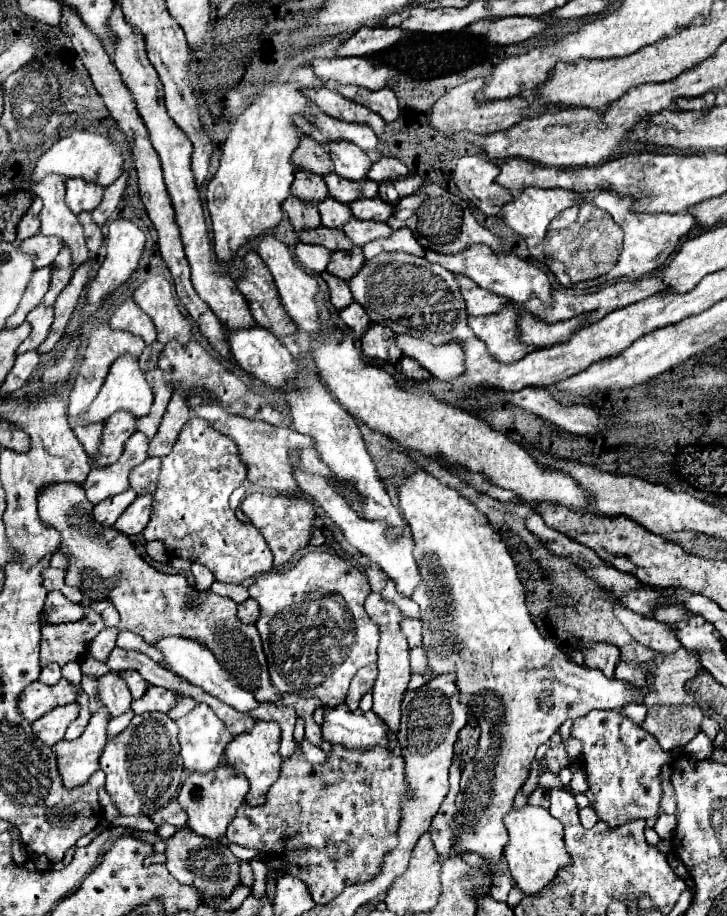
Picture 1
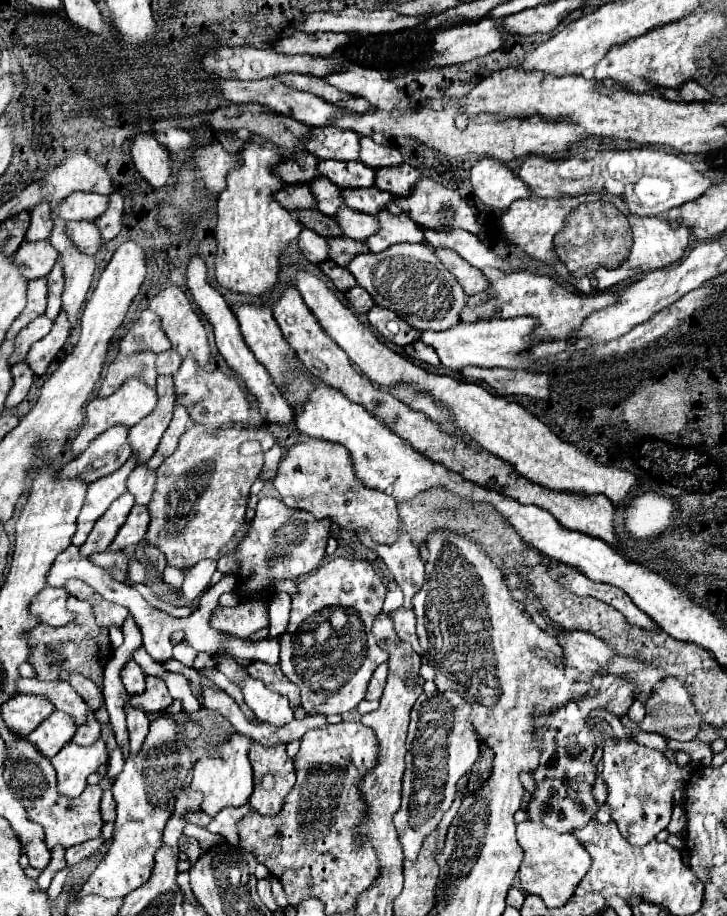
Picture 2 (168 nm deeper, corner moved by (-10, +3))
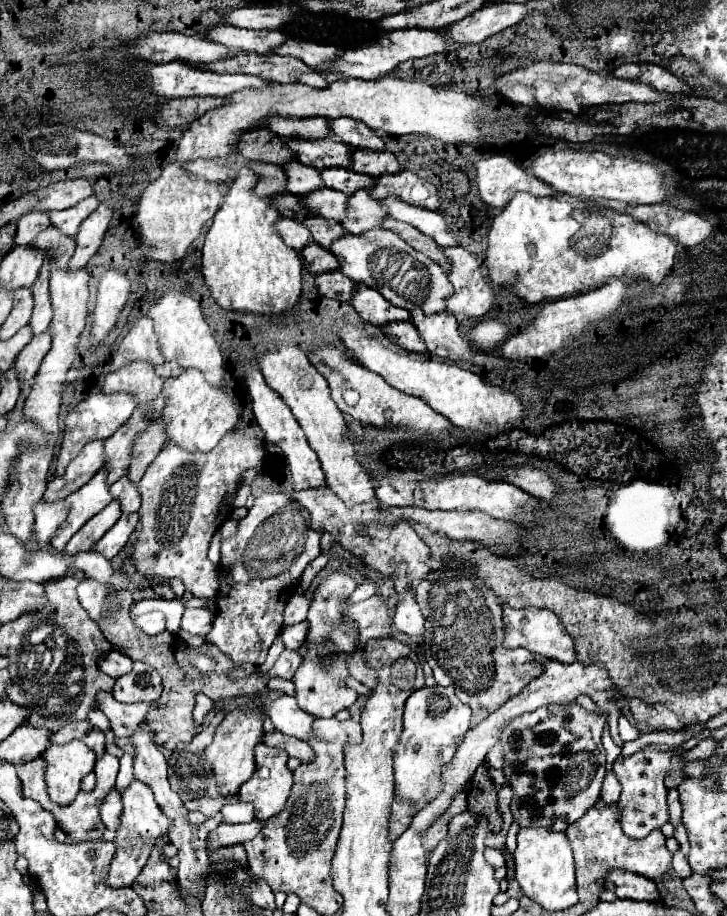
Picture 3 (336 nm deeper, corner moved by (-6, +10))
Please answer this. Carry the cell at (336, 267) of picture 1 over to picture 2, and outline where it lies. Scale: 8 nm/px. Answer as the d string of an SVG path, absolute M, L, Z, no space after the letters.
M348 237L328 239L328 245L330 245L330 259L340 267L348 267L356 255L368 251L368 247L362 241L354 241Z

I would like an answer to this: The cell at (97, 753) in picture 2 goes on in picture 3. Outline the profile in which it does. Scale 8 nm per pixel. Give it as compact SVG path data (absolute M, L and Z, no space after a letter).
M80 740L62 746L50 744L40 758L46 760L44 780L48 796L58 806L66 806L76 798L82 778L94 770L96 762L94 752Z

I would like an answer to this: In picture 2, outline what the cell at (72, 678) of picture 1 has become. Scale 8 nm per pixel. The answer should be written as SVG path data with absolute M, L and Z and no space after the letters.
M90 711L86 723L78 727L78 731L76 731L76 735L74 735L72 741L78 743L78 745L90 745L90 743L94 743L98 737L100 737L100 723L96 721L94 711Z

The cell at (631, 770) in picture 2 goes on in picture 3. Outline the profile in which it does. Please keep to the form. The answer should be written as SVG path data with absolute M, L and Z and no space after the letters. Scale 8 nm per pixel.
M644 748L632 756L620 756L614 762L612 770L622 784L622 794L618 800L622 812L620 822L622 822L622 830L630 838L644 838L650 830L662 828L662 824L668 822L668 804L666 804L668 790L664 786L664 778L670 772L670 758L672 752Z

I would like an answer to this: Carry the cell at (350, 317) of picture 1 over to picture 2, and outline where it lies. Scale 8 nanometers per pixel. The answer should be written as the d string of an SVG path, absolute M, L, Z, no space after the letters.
M354 287L354 289L346 291L344 295L346 295L348 303L350 303L358 313L368 313L368 311L374 307L372 297L370 297L364 289L360 289L360 287Z

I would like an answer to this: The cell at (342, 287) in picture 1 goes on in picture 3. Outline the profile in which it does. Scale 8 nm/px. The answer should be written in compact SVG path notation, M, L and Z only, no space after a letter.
M310 242L310 246L306 246L306 250L300 252L300 256L310 274L324 274L330 270L338 270L338 260L334 258L334 254L330 254L330 250L318 246L316 242Z

